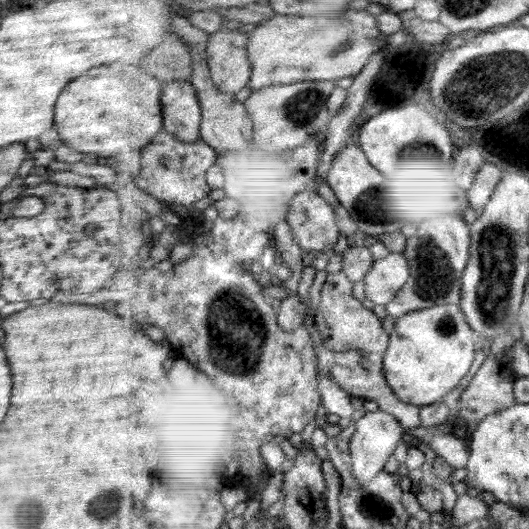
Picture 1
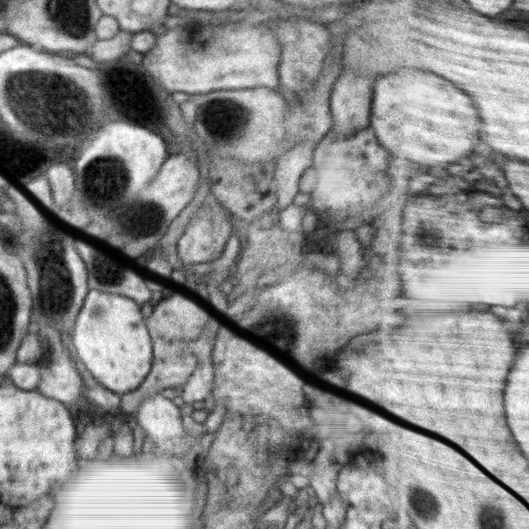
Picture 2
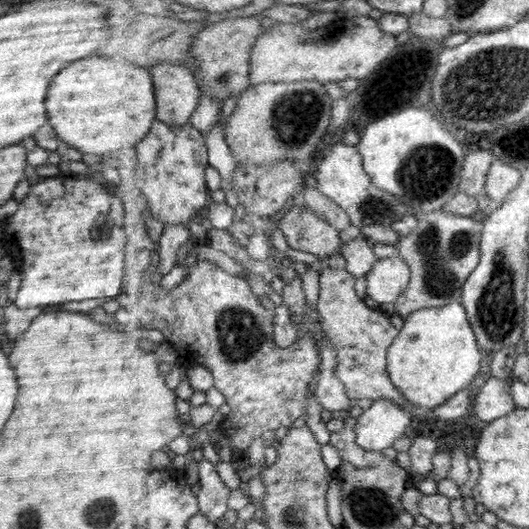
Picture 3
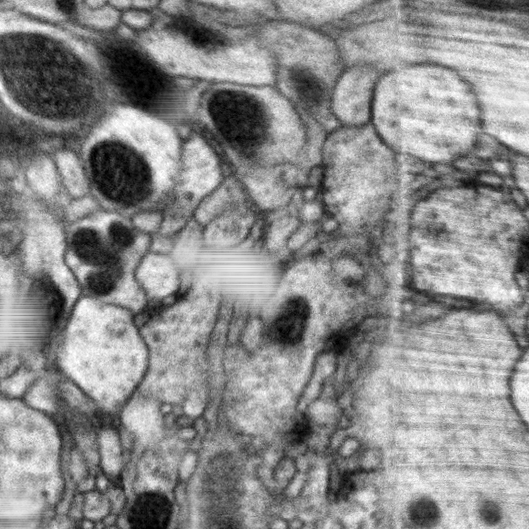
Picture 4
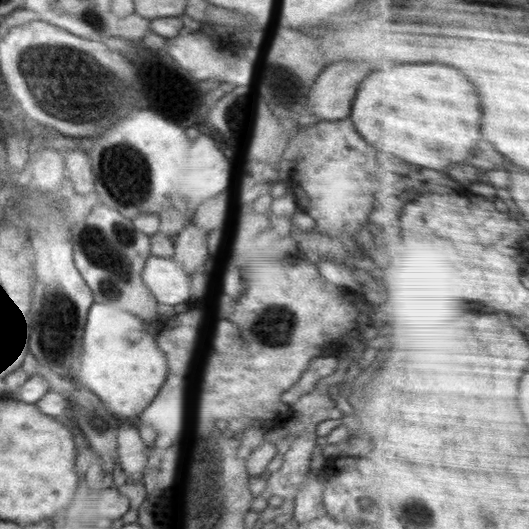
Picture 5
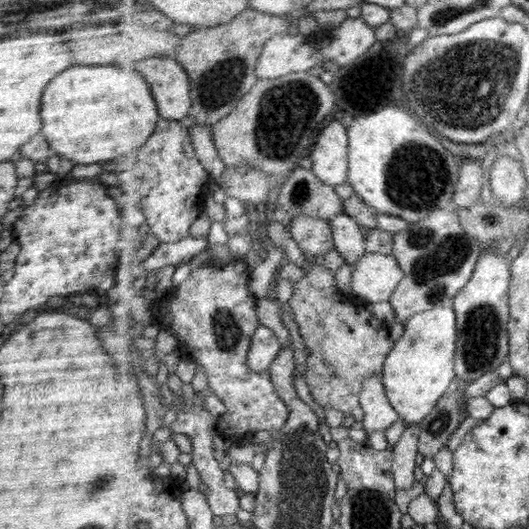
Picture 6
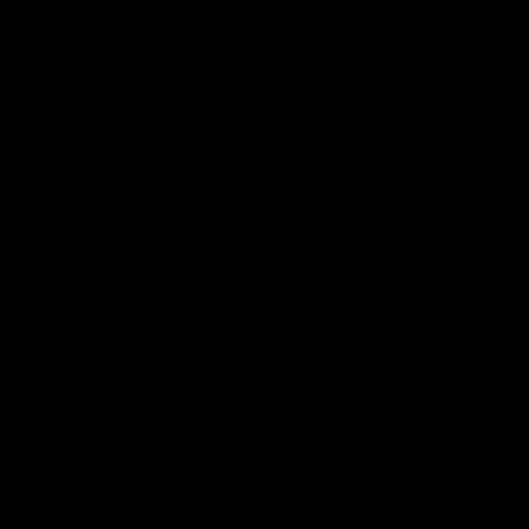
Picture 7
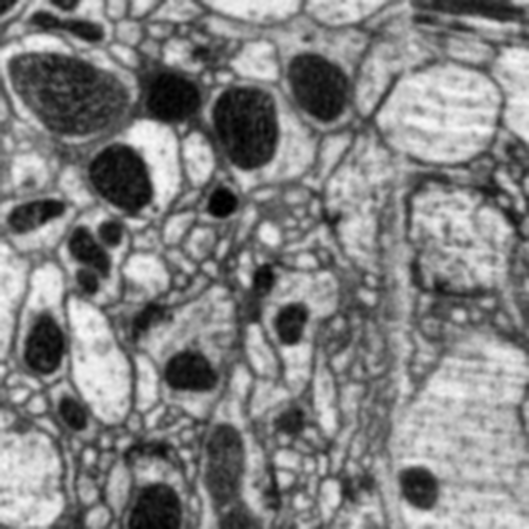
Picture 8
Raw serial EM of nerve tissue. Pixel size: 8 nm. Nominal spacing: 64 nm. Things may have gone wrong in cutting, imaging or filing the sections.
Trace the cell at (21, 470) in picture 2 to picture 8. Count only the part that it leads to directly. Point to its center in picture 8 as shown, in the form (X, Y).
(24, 465)

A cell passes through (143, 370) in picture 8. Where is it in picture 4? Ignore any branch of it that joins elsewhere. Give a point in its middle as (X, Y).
(142, 415)

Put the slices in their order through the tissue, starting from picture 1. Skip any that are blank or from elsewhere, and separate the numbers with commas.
1, 2, 3, 4, 5, 6, 8

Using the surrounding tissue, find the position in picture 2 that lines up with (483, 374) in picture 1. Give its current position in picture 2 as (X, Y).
(65, 359)

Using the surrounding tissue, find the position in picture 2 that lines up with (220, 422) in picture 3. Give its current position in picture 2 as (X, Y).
(313, 400)

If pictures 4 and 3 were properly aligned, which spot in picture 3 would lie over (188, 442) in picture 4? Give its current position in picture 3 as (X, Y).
(334, 434)

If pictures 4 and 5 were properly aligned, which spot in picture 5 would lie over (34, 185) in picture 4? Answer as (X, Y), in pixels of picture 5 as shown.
(41, 178)

